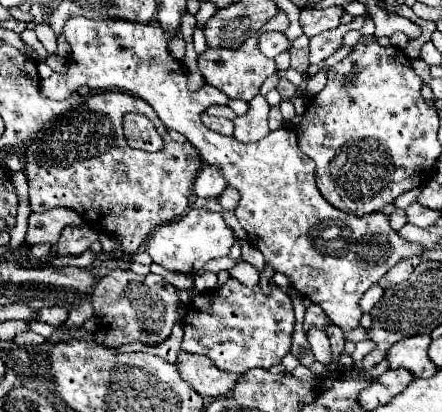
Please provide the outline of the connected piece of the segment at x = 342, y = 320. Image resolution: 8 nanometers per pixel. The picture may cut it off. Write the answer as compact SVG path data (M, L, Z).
M70 18L64 24L64 36L72 46L72 54L68 58L68 72L52 74L50 78L42 80L42 94L58 100L70 96L70 92L74 92L80 86L88 86L90 90L120 88L146 100L166 128L184 134L188 142L198 150L202 160L208 166L218 168L220 174L226 178L228 186L240 192L240 204L234 214L242 224L242 228L248 232L250 242L264 254L264 258L278 272L290 276L292 286L302 296L322 306L324 312L332 316L332 322L342 328L342 332L350 332L360 326L360 318L362 318L360 298L372 284L376 284L400 260L424 254L424 246L402 240L402 236L398 236L398 232L390 226L390 218L386 214L372 212L360 218L354 214L342 214L338 208L334 208L320 194L314 178L314 160L310 160L298 148L298 138L294 132L280 128L270 132L266 138L258 142L242 144L236 138L228 138L206 128L200 120L202 112L212 104L228 104L228 96L224 96L212 86L202 86L196 92L188 90L188 76L184 72L184 66L170 56L168 52L170 40L166 38L166 32L162 32L162 28L156 28L152 24L134 24L134 22L94 22L88 18Z

